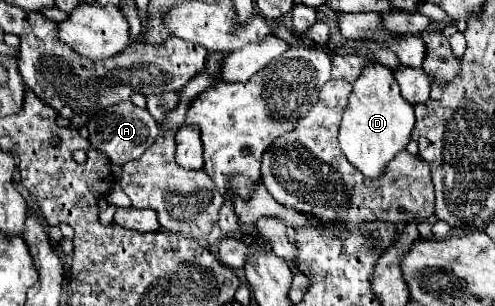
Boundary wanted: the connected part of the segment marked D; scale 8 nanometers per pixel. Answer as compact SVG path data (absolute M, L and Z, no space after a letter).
M379 62L365 64L349 94L349 104L339 130L341 150L345 152L347 160L367 178L377 178L389 160L409 144L413 124L413 106L401 98L393 72Z

